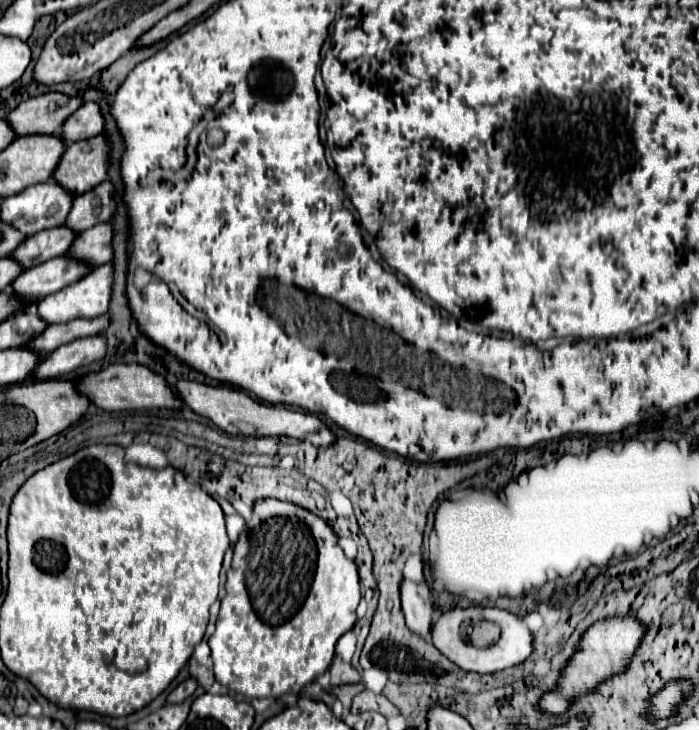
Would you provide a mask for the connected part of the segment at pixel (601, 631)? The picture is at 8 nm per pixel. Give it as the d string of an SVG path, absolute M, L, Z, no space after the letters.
M634 617L604 619L604 623L596 623L594 627L590 627L580 641L580 651L576 655L572 655L568 667L564 669L564 673L560 677L560 691L544 695L544 699L540 701L540 707L550 713L564 713L568 707L568 701L572 697L580 695L582 691L590 691L602 679L622 671L624 665L628 663L628 659L632 657L634 649L638 647L642 633L644 633L644 625L640 621L636 621Z

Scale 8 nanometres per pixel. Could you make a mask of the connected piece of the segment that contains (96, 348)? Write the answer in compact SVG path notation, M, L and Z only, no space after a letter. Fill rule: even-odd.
M102 335L96 337L80 337L72 343L58 347L48 353L46 359L38 365L34 379L56 379L60 375L68 375L78 367L100 361L108 351L108 339ZM56 373L56 377L54 377Z

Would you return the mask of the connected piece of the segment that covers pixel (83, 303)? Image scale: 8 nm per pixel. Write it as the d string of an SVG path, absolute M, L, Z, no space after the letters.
M104 263L104 265L96 267L94 271L90 271L86 277L82 277L80 281L76 281L74 285L40 299L38 307L36 307L38 315L50 325L52 323L66 323L66 321L76 319L76 317L102 315L102 313L108 311L108 305L110 305L110 299L112 299L112 279L114 279L114 265L112 263Z

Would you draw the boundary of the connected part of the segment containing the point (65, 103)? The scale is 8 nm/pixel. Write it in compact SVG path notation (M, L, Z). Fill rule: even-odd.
M44 93L20 103L10 115L8 123L14 127L16 135L30 133L60 133L60 127L82 105L80 97L66 97L60 93ZM56 101L56 111L50 111L50 103Z

